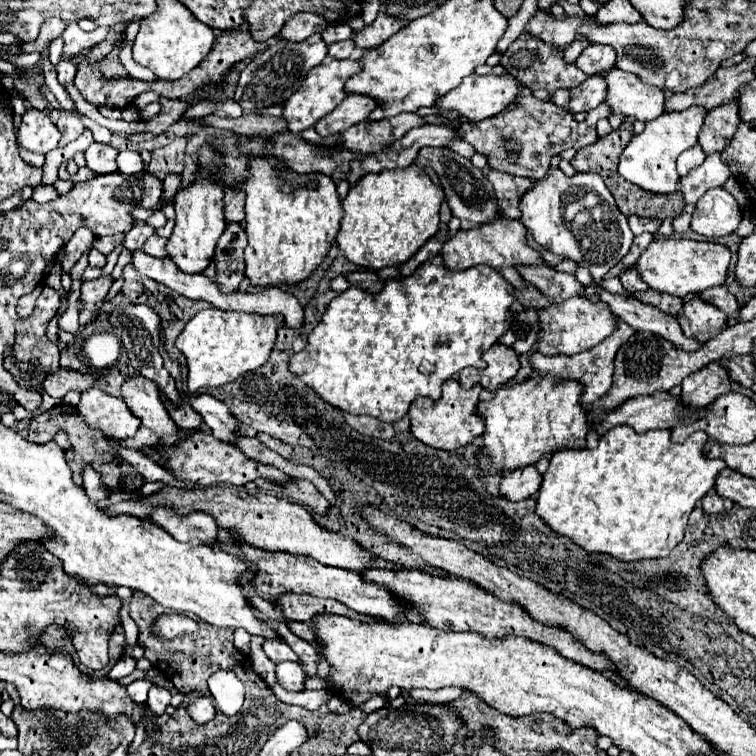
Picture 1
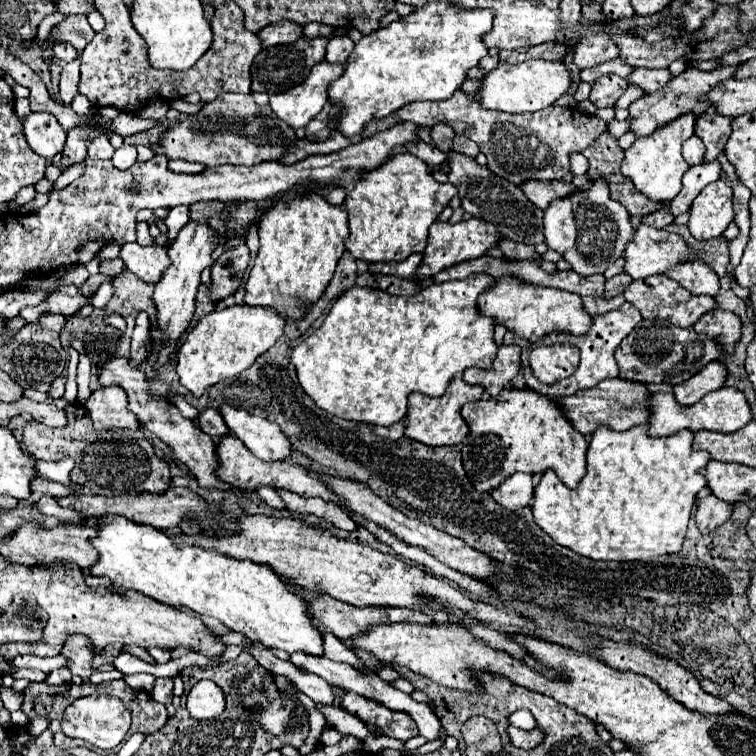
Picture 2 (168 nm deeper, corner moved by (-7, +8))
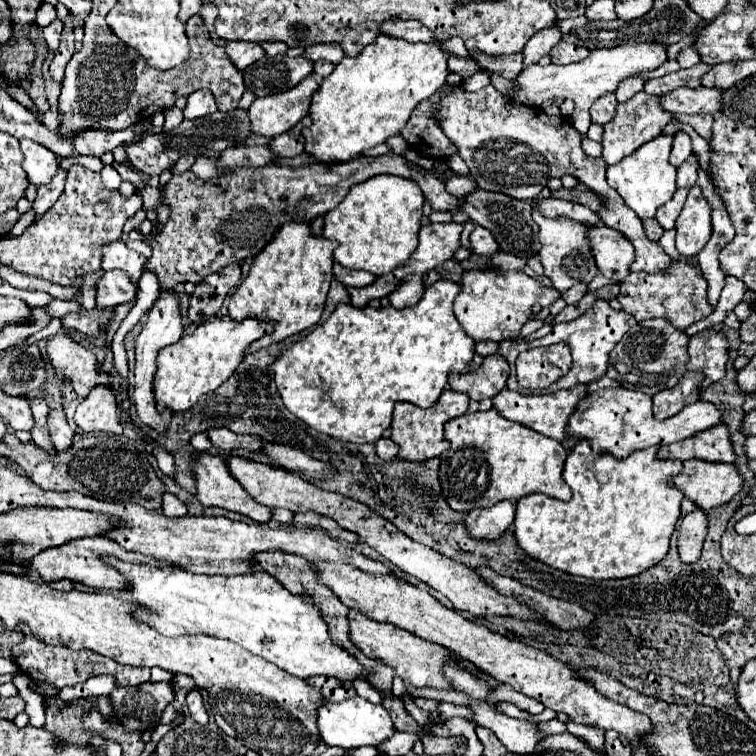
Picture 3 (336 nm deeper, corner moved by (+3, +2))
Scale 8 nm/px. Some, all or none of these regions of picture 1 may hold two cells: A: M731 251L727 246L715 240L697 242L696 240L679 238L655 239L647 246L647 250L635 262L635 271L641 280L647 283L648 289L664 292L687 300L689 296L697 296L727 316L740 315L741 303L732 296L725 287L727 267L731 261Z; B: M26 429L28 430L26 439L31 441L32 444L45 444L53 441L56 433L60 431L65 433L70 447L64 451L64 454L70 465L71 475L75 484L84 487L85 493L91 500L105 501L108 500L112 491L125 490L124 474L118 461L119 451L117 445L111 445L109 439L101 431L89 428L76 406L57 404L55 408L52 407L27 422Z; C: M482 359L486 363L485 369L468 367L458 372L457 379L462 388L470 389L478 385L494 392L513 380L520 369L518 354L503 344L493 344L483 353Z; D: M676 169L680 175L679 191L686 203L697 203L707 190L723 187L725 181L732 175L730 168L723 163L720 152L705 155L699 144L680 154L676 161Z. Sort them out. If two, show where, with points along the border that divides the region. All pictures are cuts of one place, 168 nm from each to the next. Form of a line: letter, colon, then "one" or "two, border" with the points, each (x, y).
A: two, border (723, 285), (707, 287), (695, 294)
B: two, border (84, 486), (82, 473), (88, 465), (101, 478), (101, 484), (111, 491)
C: one
D: two, border (706, 155), (699, 165), (680, 177)

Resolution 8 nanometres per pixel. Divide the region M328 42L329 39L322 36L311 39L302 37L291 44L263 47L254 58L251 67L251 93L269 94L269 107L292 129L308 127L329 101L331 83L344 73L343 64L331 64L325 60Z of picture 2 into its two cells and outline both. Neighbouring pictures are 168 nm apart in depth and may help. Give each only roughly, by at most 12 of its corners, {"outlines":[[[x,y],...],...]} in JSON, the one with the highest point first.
{"outlines":[[[322,36],[263,47],[251,93],[269,96],[305,81],[325,60]],[[319,62],[298,86],[270,96],[292,129],[308,127],[329,101],[343,64]]]}

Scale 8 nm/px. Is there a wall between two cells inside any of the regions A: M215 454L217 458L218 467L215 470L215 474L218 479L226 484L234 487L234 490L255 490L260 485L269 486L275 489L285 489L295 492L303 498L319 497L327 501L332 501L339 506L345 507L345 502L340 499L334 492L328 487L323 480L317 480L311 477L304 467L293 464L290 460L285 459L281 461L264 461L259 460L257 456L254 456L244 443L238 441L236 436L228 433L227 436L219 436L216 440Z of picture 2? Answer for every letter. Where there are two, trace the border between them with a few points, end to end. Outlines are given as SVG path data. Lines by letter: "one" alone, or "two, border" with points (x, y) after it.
A: one

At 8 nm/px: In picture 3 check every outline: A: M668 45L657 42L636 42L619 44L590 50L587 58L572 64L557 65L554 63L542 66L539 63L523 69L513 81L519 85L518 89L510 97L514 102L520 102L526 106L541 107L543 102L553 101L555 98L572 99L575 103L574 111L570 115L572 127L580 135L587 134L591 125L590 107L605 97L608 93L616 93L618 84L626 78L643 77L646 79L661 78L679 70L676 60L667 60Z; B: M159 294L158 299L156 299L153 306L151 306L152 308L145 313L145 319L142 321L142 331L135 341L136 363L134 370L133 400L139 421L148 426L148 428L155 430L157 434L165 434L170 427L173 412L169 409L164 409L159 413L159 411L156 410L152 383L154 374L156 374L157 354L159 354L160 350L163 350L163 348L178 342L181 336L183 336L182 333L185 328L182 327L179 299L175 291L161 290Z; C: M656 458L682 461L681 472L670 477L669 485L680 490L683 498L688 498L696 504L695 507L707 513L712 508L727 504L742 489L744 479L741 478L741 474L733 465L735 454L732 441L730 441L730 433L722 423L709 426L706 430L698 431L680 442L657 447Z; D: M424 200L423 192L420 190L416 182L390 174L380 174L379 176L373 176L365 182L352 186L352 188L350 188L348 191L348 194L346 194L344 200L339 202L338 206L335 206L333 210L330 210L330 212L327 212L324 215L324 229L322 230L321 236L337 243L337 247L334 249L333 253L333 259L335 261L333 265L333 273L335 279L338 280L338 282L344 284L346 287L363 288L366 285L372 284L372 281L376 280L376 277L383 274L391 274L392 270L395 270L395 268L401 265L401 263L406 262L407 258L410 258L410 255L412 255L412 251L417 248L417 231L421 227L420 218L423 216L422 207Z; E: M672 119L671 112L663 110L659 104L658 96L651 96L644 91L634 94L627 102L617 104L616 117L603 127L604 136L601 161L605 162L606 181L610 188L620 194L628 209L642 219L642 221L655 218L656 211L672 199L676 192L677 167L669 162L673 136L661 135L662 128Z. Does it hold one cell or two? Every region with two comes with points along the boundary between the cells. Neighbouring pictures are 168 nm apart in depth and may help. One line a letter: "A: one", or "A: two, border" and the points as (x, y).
A: two, border (667, 61), (664, 61), (654, 70), (641, 72), (638, 75)
B: one
C: two, border (682, 461), (696, 457), (712, 462), (732, 463)
D: two, border (335, 262), (337, 261), (341, 265), (352, 269), (369, 271), (376, 276)
E: two, border (660, 135), (646, 141), (616, 163), (607, 166)

